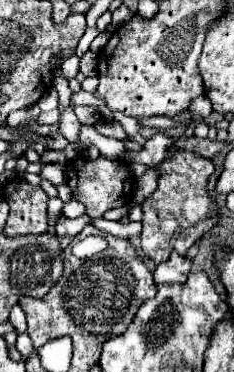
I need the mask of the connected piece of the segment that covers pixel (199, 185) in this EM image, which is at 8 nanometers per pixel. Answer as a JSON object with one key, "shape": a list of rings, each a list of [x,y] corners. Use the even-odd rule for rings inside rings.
{"shape":[[[177,150],[173,156],[159,164],[161,176],[157,190],[141,204],[143,206],[143,232],[141,232],[141,248],[155,262],[161,264],[169,258],[171,250],[179,254],[187,254],[187,250],[195,244],[197,238],[207,234],[217,224],[215,200],[207,194],[207,178],[213,174],[211,160]]]}

